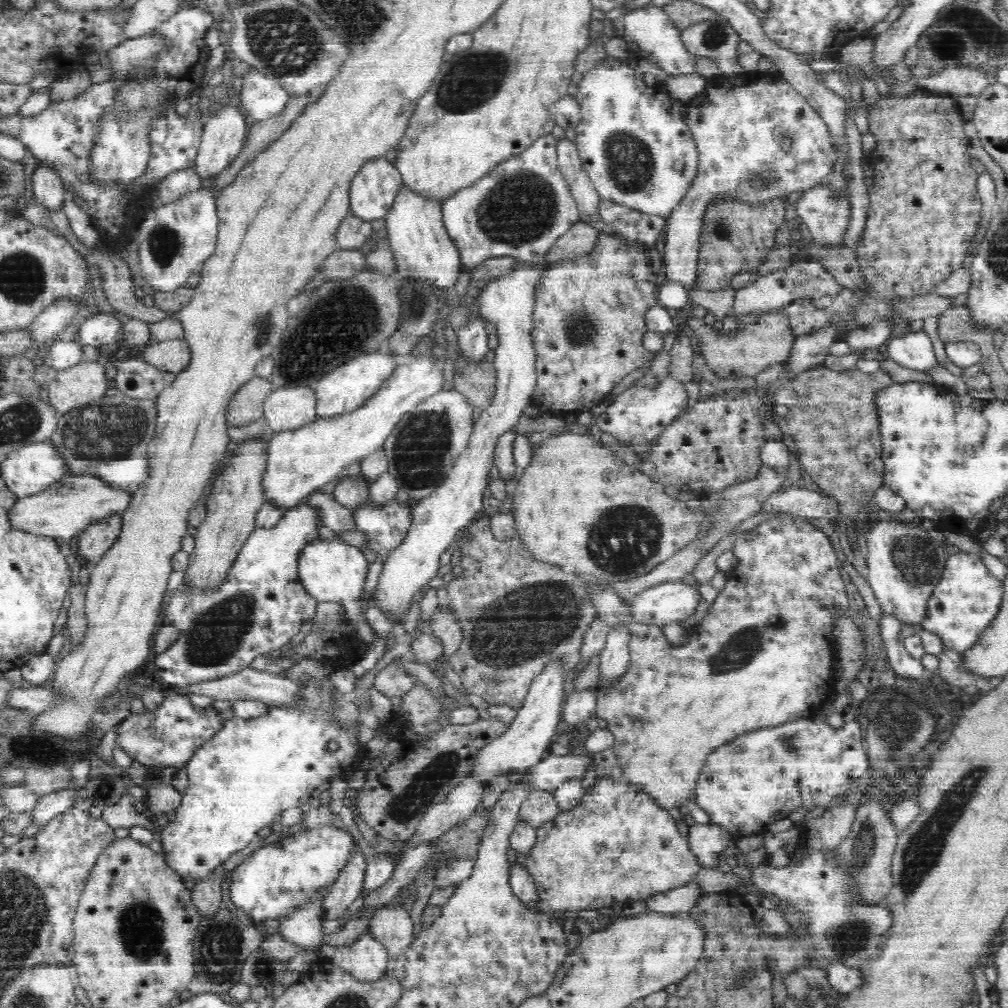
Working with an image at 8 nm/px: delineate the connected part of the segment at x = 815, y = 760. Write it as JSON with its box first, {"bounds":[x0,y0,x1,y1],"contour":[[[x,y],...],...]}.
{"bounds":[696,716,870,836],"contour":[[[855,716],[847,717],[839,729],[834,729],[820,717],[795,720],[736,736],[732,744],[726,743],[724,748],[712,752],[696,784],[696,806],[709,815],[710,822],[724,827],[732,836],[759,834],[772,822],[788,818],[797,808],[825,809],[837,794],[858,791],[858,778],[866,772],[870,772],[867,749]]]}

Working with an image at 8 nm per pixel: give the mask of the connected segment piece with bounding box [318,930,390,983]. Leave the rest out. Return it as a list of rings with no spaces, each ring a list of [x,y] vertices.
[[[368,930],[349,945],[322,945],[318,956],[332,960],[334,966],[344,969],[356,980],[365,983],[382,979],[386,968],[390,968],[390,954]]]

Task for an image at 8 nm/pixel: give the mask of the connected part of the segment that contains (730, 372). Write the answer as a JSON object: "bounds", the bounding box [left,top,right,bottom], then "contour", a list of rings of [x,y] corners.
{"bounds":[695,310,795,380],"contour":[[[768,310],[757,316],[755,324],[743,325],[739,331],[722,336],[718,328],[700,326],[695,334],[708,368],[720,378],[740,380],[744,376],[755,378],[760,372],[766,371],[775,364],[787,362],[795,341],[790,329],[789,318],[777,310]]]}

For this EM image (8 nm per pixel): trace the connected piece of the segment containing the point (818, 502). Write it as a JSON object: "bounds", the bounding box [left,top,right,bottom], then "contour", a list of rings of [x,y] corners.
{"bounds":[758,485,840,520],"contour":[[[794,485],[785,491],[774,492],[758,508],[772,516],[790,512],[793,516],[806,517],[806,520],[826,518],[840,520],[840,509],[834,497],[824,493],[805,489],[803,486]]]}

